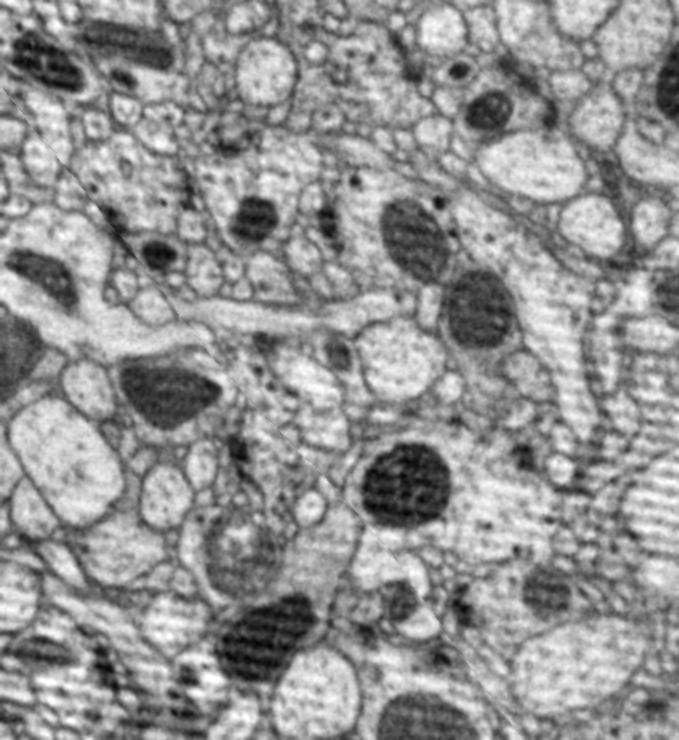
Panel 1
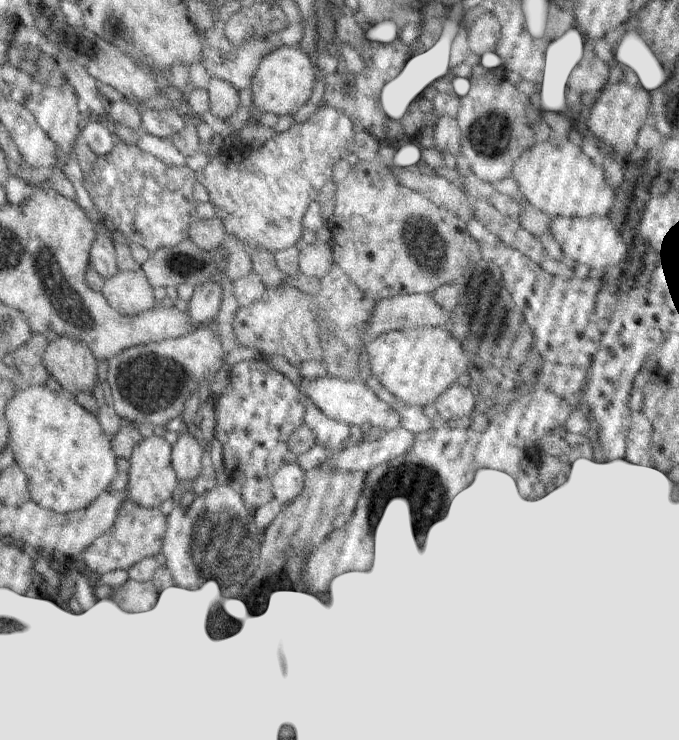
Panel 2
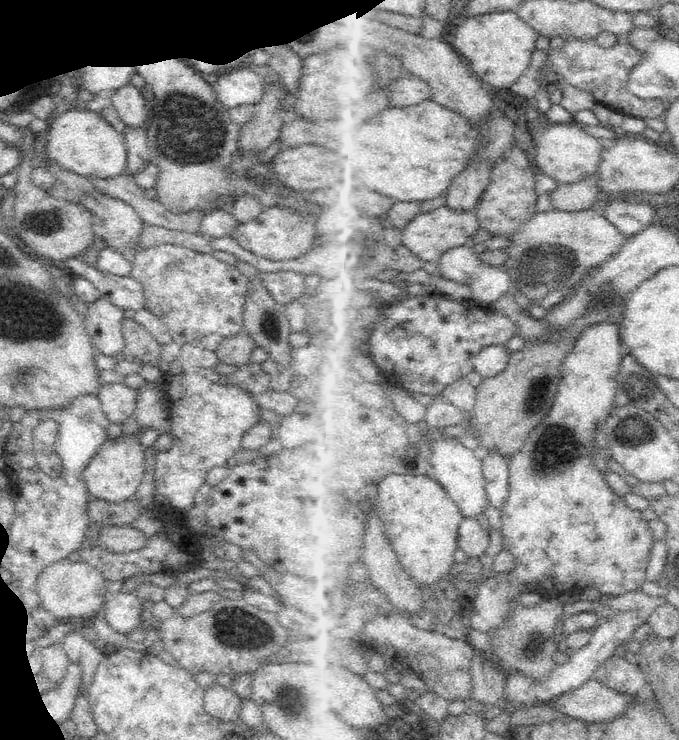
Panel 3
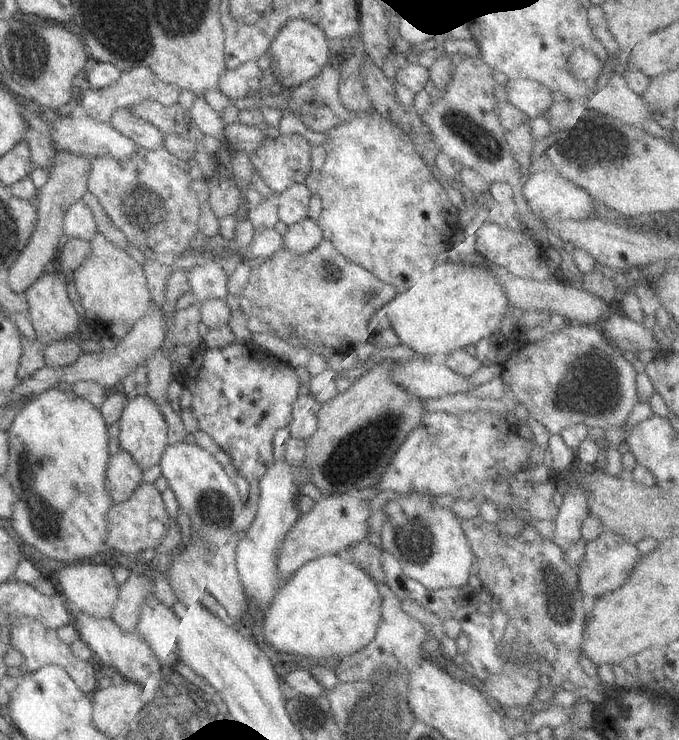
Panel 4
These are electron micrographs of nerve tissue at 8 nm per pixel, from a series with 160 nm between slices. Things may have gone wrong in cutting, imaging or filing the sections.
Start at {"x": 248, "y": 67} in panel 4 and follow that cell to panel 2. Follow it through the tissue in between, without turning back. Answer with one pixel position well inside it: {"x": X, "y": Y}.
{"x": 222, "y": 98}

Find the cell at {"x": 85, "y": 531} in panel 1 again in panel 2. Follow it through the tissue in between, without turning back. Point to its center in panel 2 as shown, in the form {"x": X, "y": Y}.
{"x": 138, "y": 533}

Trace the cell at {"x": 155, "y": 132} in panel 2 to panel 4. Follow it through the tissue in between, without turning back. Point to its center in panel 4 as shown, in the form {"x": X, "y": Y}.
{"x": 135, "y": 86}

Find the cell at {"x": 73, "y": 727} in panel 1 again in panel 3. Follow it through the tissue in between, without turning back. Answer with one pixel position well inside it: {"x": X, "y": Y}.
{"x": 589, "y": 66}

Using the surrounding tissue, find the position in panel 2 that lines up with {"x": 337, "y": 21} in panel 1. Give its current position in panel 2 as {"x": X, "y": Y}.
{"x": 348, "y": 35}

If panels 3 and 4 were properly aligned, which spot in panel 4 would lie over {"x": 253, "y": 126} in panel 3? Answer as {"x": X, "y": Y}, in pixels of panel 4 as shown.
{"x": 6, "y": 293}

